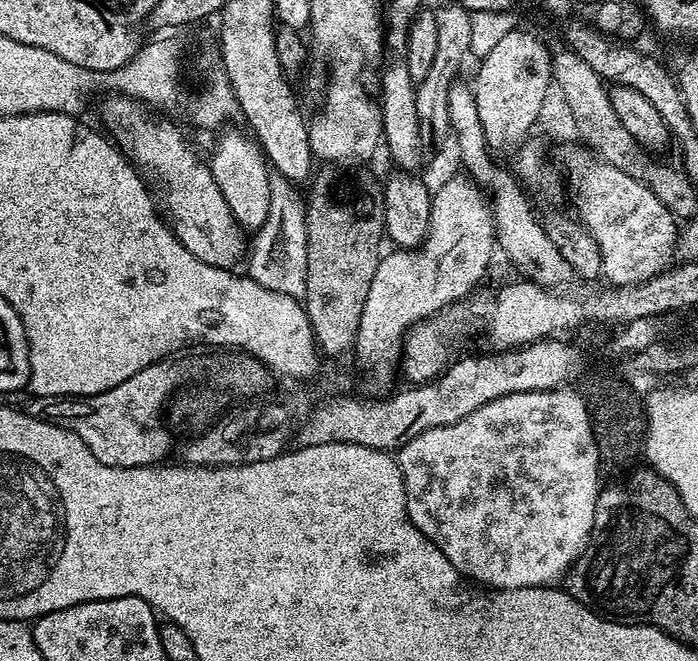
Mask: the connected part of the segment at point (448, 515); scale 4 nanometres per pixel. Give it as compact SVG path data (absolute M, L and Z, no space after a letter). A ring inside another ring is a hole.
M565 386L542 389L537 392L516 392L498 397L496 401L474 410L469 416L450 425L428 429L417 437L411 438L399 449L398 459L402 478L406 486L406 510L408 520L422 535L458 569L460 575L480 586L498 588L542 588L552 586L565 575L577 560L585 555L594 526L596 497L602 487L600 480L600 451L596 449L596 439L592 433L592 419L588 417L588 405L579 391L571 392Z

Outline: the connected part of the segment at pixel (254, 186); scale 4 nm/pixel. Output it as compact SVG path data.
M226 131L216 142L209 159L209 168L215 184L222 191L235 220L247 231L258 230L269 214L272 176L259 145L245 132Z

